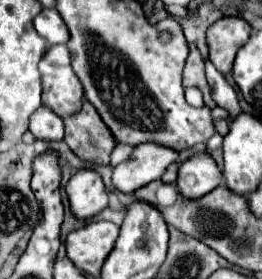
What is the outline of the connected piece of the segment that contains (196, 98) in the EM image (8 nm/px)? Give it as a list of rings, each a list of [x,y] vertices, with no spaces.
[[[187,87],[185,89],[185,99],[187,103],[191,103],[193,107],[201,107],[203,105],[203,93],[199,87]]]

